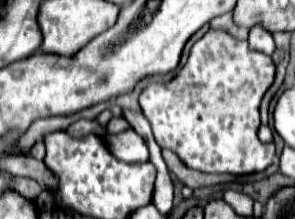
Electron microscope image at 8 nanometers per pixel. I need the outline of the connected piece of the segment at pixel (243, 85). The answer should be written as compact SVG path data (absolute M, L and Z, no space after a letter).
M209 30L191 48L187 64L169 82L149 82L141 96L139 106L151 122L153 136L161 148L173 150L179 160L197 172L207 174L253 174L263 172L275 160L275 144L263 144L257 138L259 106L265 92L275 80L275 64L263 52L251 50L247 40L237 40L227 32Z

